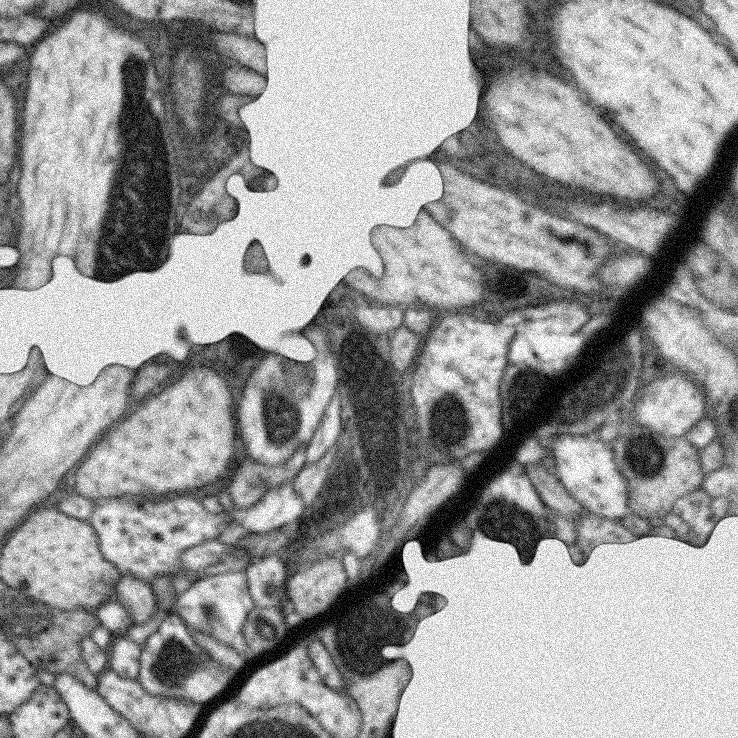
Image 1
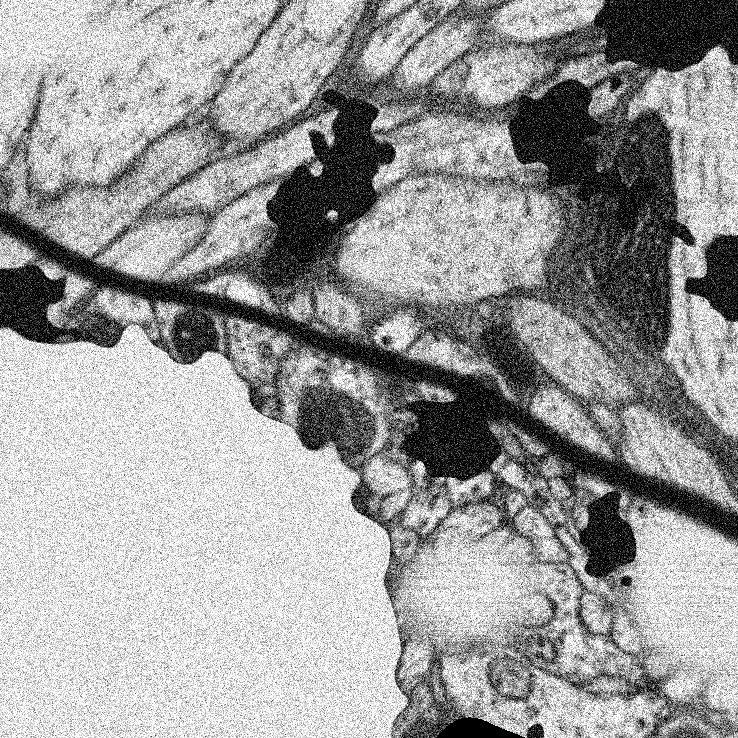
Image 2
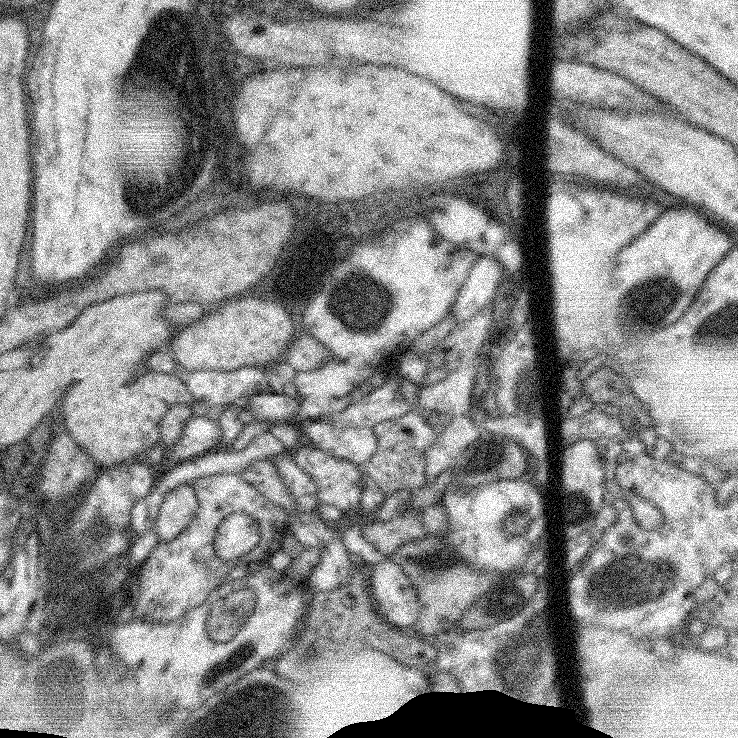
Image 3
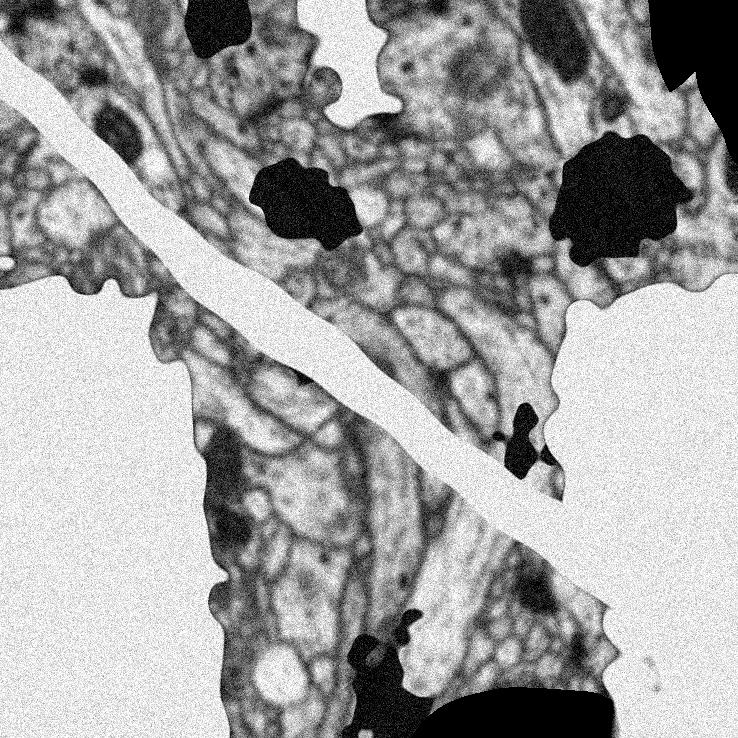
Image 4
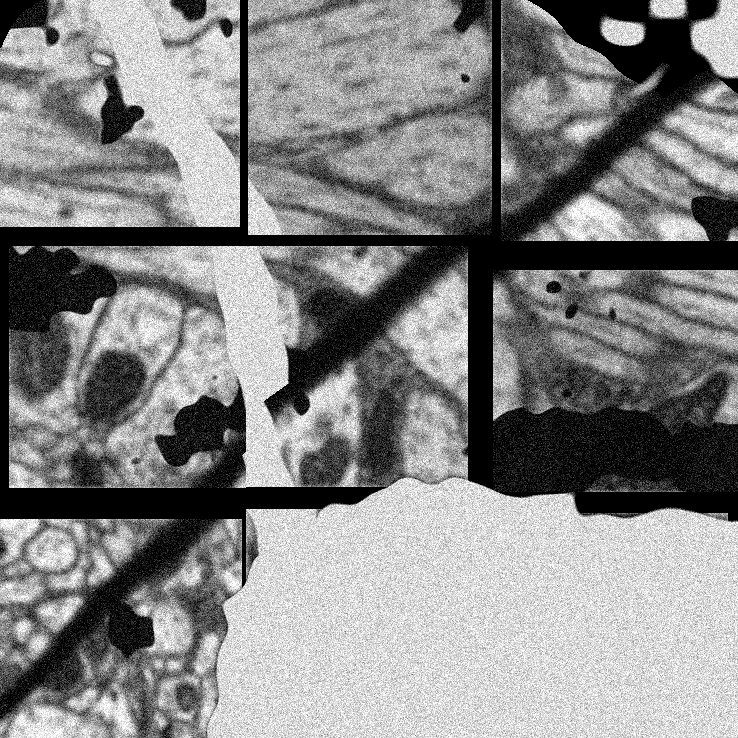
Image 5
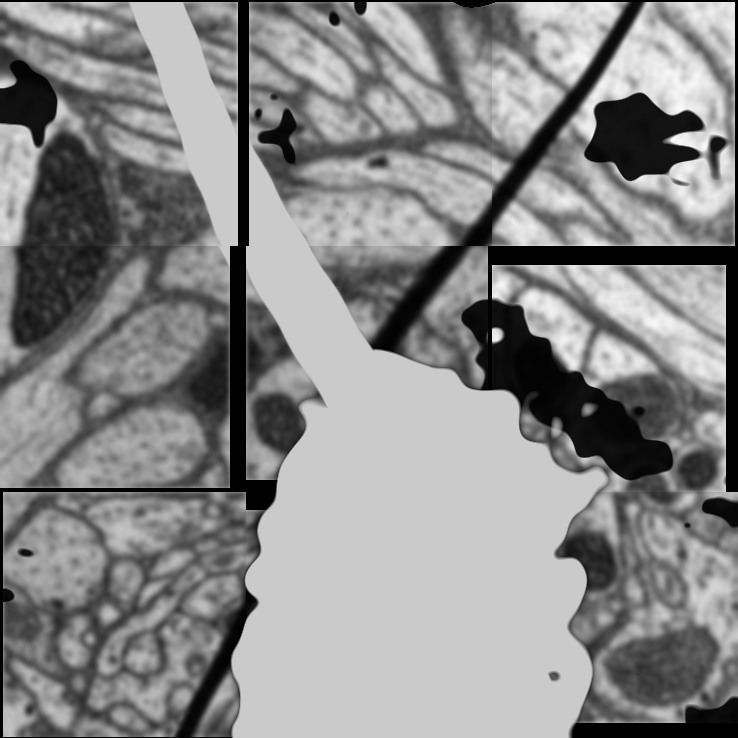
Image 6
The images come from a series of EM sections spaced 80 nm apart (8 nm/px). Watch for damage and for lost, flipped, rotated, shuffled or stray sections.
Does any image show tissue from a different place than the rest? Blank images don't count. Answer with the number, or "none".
4

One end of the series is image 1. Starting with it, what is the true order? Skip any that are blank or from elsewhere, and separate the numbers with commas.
1, 5, 6, 2, 3

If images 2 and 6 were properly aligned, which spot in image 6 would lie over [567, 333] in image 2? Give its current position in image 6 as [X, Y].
[130, 332]

